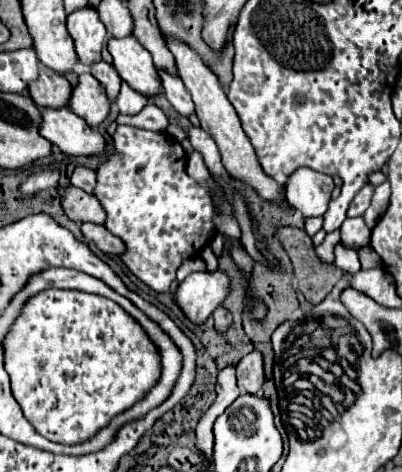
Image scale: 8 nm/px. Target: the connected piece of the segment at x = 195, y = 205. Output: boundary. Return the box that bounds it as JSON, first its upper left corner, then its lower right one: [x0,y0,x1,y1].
[94,126,214,292]

